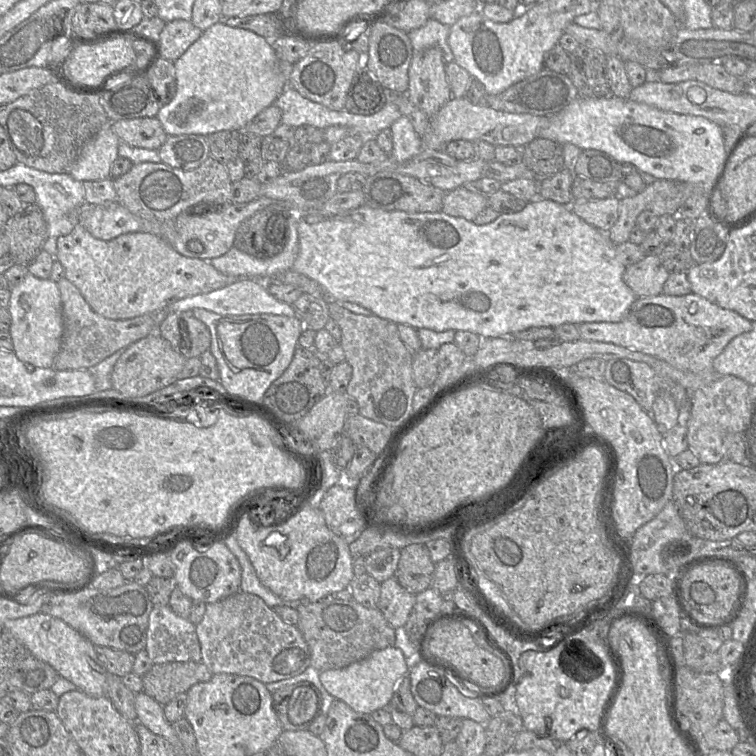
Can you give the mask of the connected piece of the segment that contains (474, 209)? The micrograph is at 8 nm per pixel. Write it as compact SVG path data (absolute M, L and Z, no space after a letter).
M459 187L445 194L441 211L454 217L474 221L478 214L487 207L489 206L486 195Z

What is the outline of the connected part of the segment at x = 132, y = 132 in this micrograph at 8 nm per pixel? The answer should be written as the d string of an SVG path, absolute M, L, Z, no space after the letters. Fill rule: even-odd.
M157 117L119 120L111 128L121 142L149 150L158 151L168 138Z

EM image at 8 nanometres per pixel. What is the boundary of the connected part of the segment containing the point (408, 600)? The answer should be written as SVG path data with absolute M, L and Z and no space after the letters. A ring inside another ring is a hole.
M393 576L380 584L377 608L395 629L403 627L415 604L415 595Z

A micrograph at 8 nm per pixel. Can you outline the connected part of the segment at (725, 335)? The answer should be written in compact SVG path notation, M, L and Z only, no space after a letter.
M693 292L682 296L662 293L637 298L620 322L583 322L575 325L578 325L582 340L623 346L692 373L713 371L713 361L726 345L736 336L752 330L750 320Z

